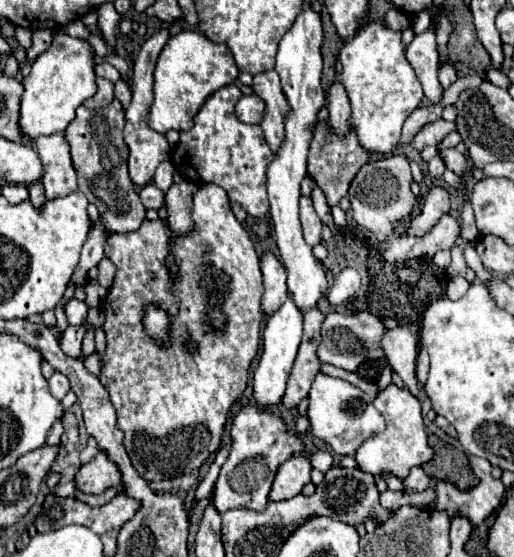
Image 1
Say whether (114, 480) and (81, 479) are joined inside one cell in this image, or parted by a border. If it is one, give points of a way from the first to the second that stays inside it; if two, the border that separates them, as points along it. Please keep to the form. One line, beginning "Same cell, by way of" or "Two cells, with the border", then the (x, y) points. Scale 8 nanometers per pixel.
Same cell, by way of (97, 477)

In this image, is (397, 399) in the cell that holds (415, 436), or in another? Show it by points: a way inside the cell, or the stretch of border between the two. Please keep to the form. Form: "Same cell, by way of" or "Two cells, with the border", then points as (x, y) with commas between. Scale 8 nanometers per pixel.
Same cell, by way of (405, 417)

